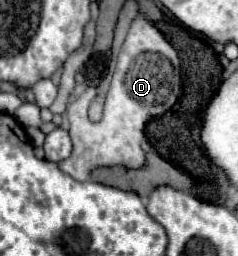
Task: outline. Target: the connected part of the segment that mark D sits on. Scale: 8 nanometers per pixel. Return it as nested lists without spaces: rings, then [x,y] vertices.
[[[143,16],[131,22],[129,34],[117,58],[117,68],[107,92],[103,118],[91,122],[87,116],[69,116],[69,136],[73,152],[59,162],[59,168],[75,180],[87,180],[89,172],[97,166],[127,166],[141,168],[145,154],[141,142],[145,140],[143,128],[151,116],[165,114],[179,98],[181,92],[181,62],[177,50],[165,36]]]

